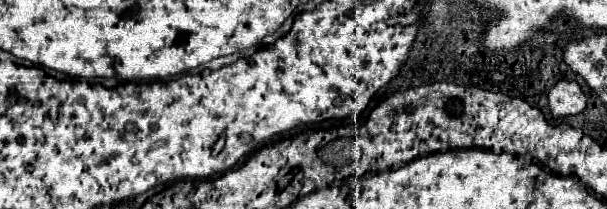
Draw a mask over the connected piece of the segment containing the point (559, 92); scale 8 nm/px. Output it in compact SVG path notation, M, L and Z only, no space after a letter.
M558 81L548 93L548 105L554 117L576 115L586 107L586 97L576 81Z

